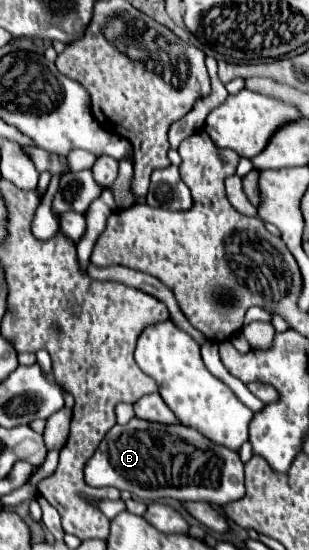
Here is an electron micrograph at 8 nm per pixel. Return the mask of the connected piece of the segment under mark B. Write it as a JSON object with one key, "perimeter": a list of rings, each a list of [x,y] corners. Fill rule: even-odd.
{"perimeter":[[[138,417],[126,425],[114,425],[106,433],[86,463],[84,479],[90,487],[110,485],[120,491],[128,489],[142,501],[172,497],[226,505],[246,495],[244,465],[236,451],[212,443],[192,427],[162,425]]]}

